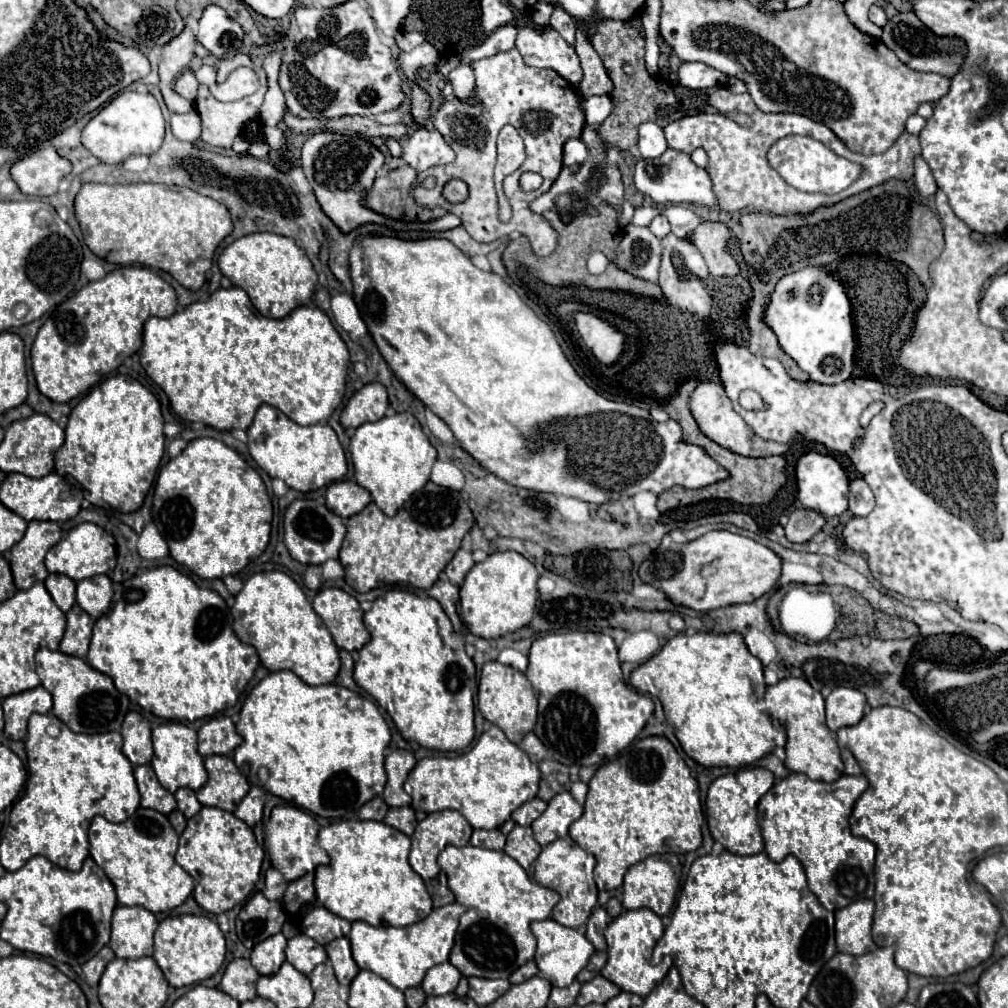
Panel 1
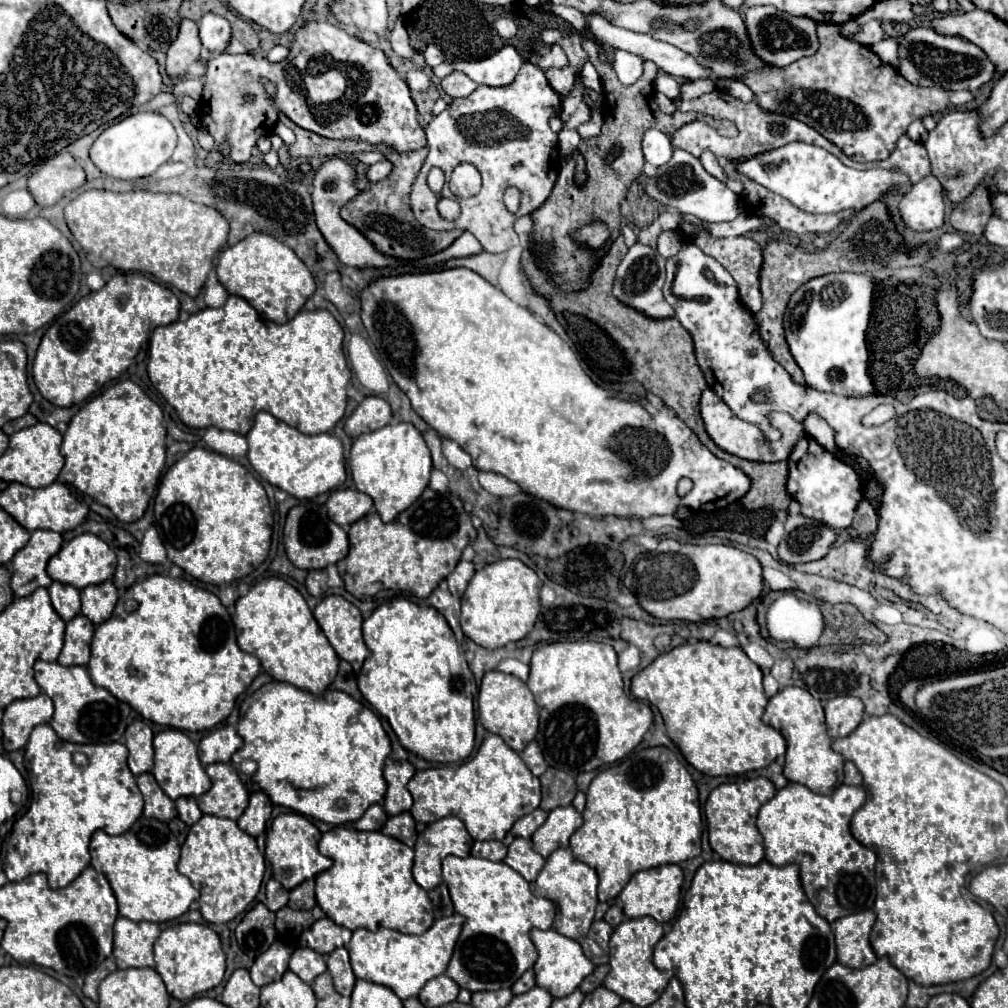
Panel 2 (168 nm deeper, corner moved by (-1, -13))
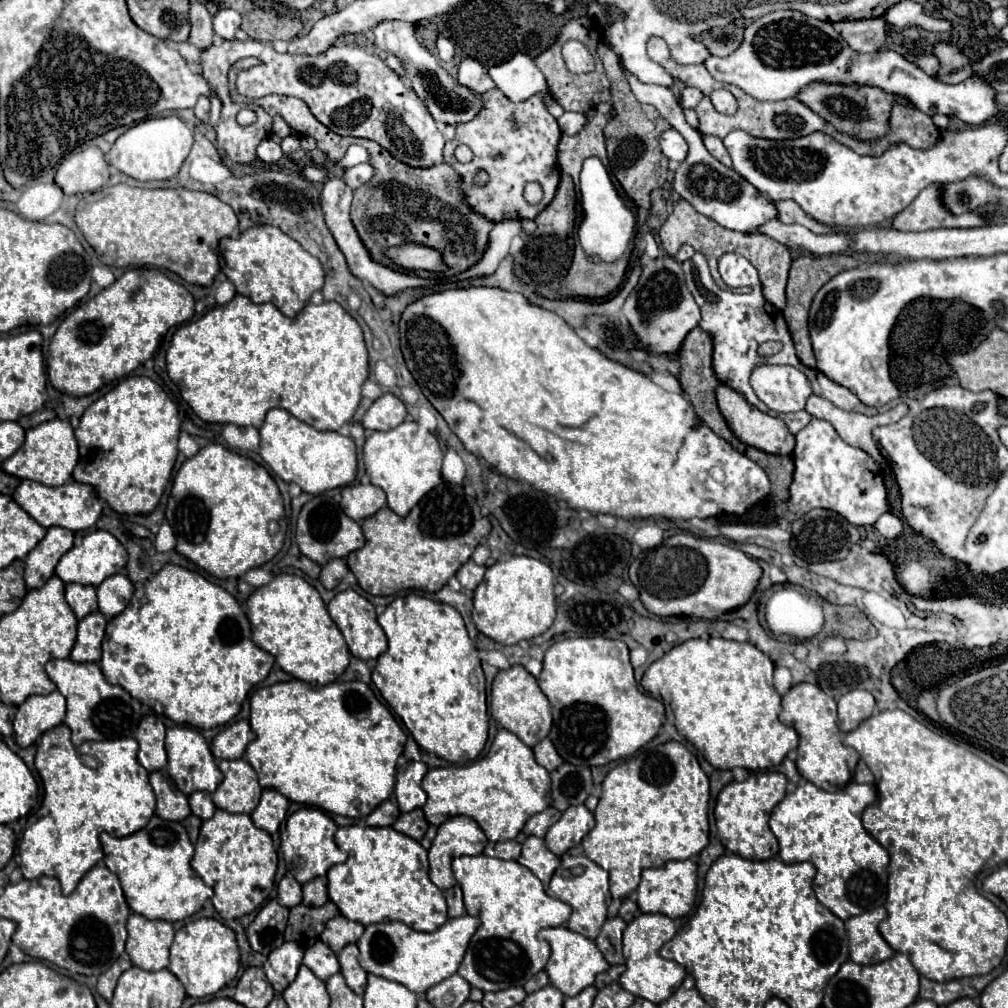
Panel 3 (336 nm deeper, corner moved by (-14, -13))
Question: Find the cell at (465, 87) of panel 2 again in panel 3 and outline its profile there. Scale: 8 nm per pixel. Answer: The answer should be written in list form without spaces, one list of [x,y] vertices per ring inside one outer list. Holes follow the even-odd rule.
[[[465,58],[459,64],[459,84],[471,88],[475,94],[483,94],[495,88],[495,82],[487,74],[487,70],[473,58]]]

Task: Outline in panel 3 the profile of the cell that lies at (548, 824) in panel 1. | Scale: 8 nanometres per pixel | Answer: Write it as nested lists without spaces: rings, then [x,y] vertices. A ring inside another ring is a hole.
[[[571,806],[563,812],[563,816],[547,830],[545,842],[547,848],[561,856],[563,852],[567,852],[569,848],[577,846],[581,842],[581,838],[595,826],[595,818],[593,814],[583,806]]]

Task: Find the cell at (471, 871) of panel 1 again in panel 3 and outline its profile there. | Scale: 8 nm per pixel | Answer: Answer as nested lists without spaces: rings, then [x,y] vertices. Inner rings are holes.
[[[485,854],[459,856],[453,860],[453,874],[463,890],[467,914],[481,920],[459,966],[459,976],[483,992],[523,986],[545,968],[551,954],[549,944],[539,940],[537,932],[545,926],[565,924],[571,916],[571,906],[547,896],[541,880],[513,860],[507,862]]]

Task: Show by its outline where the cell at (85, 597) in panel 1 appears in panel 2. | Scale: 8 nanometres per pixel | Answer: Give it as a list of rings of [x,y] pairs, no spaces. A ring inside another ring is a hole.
[[[112,580],[84,588],[82,590],[82,614],[92,624],[98,626],[112,616],[116,600],[118,600],[118,592],[116,592]]]

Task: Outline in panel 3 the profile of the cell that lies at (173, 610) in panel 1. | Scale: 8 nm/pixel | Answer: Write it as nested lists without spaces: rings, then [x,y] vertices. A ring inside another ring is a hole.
[[[165,564],[143,588],[135,590],[127,608],[111,618],[103,638],[101,670],[109,684],[123,686],[155,714],[193,728],[229,724],[253,686],[263,682],[275,658],[251,640],[251,626],[241,604],[221,586],[187,568]]]

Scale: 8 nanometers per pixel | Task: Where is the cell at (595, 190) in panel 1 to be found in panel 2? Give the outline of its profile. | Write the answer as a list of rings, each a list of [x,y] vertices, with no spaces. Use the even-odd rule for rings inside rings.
[[[522,216],[522,218],[518,218],[518,220],[514,222],[514,230],[516,230],[516,234],[518,234],[520,238],[528,238],[530,232],[534,230],[534,224],[532,224],[530,216]]]

